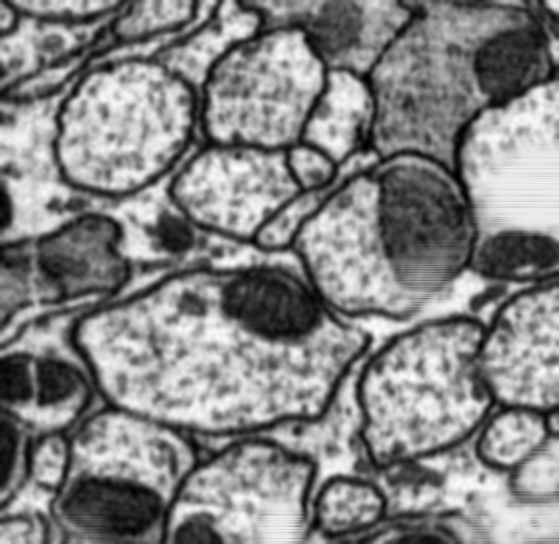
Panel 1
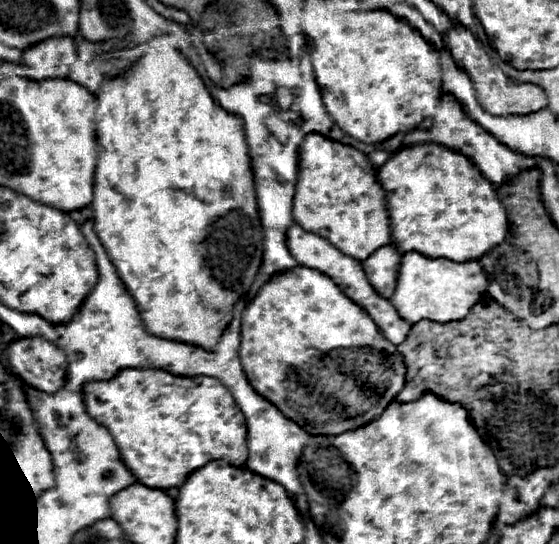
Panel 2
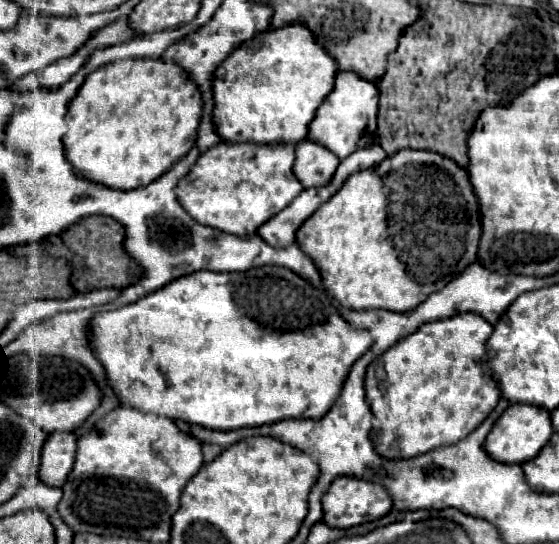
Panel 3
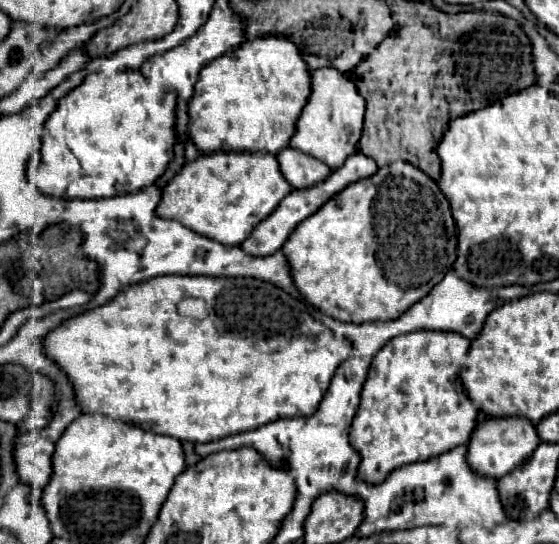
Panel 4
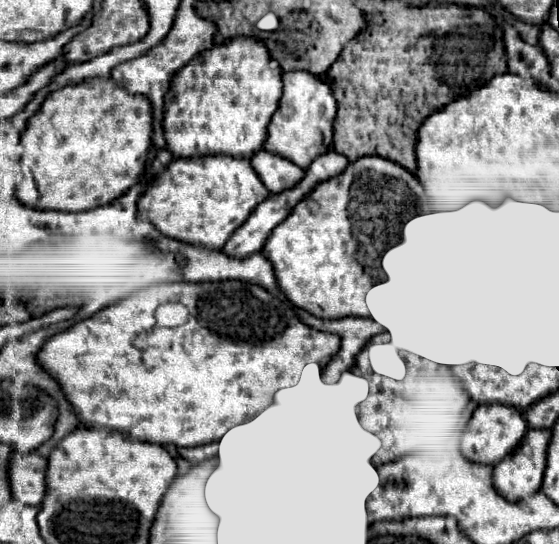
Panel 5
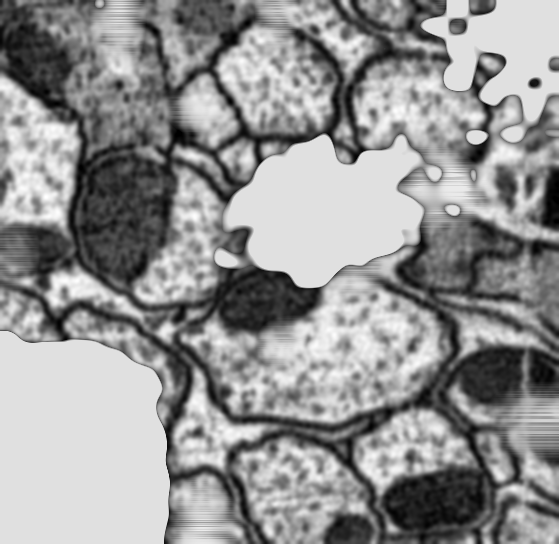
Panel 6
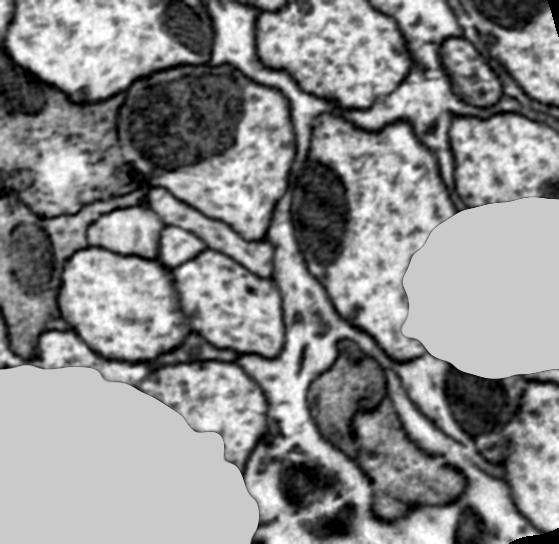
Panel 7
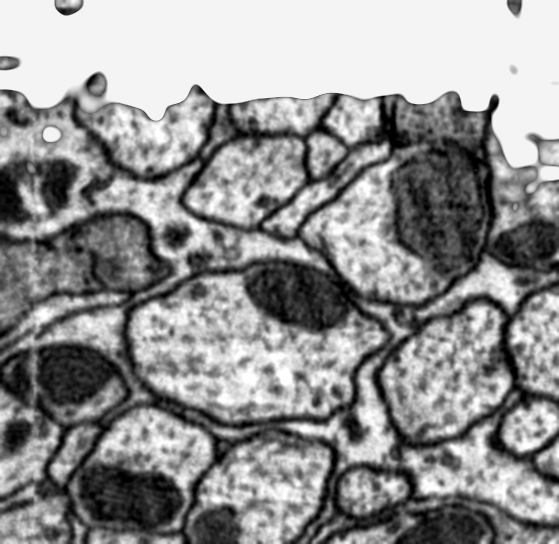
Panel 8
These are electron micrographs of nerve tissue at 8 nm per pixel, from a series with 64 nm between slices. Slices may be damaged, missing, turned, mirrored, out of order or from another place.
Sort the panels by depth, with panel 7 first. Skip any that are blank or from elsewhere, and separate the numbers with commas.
7, 8, 6, 3, 1, 5, 4, 2

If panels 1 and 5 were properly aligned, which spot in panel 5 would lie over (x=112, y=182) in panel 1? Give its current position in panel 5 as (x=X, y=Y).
(x=83, y=197)

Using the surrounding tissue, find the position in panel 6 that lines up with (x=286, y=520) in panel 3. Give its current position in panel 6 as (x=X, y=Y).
(x=272, y=520)

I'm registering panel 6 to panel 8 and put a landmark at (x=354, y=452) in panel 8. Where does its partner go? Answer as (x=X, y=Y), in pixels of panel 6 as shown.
(x=204, y=452)

